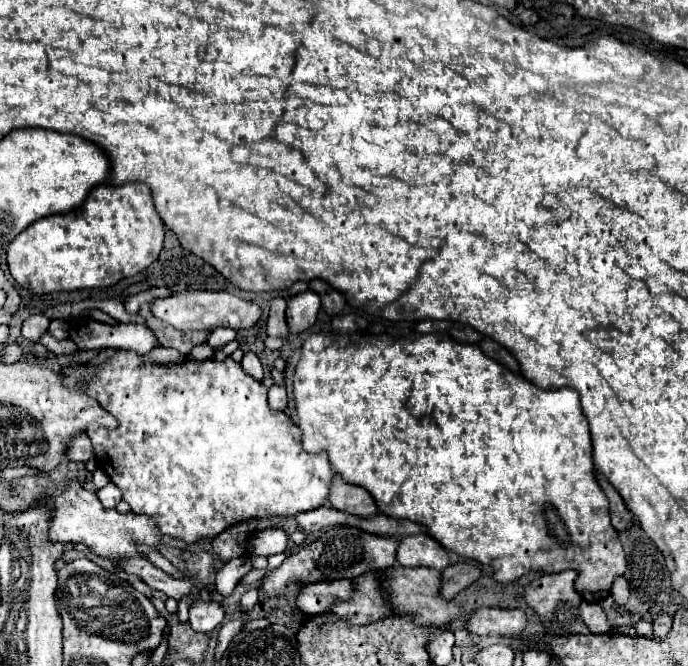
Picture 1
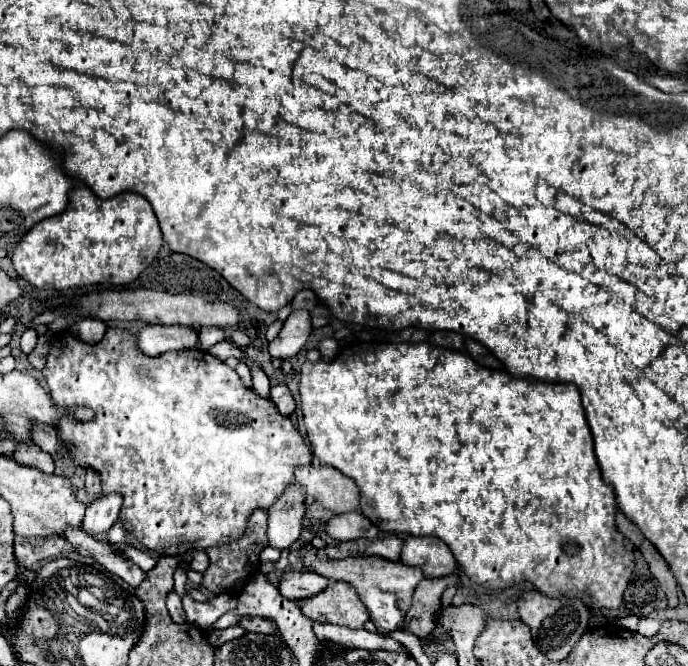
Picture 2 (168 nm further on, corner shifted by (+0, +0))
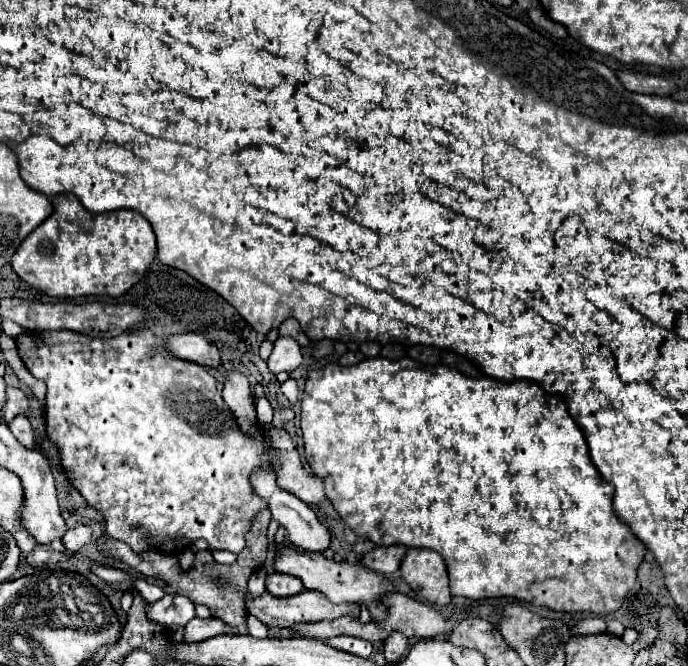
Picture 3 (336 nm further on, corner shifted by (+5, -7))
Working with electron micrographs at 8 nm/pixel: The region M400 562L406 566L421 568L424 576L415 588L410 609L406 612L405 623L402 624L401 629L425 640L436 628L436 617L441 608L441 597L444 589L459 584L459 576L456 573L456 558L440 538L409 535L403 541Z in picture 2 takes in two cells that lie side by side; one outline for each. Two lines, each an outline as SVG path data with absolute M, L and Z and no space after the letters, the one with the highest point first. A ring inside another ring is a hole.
M409 535L403 541L400 562L422 569L426 578L444 578L457 571L450 548L436 537Z
M457 573L444 578L424 577L415 588L410 609L406 612L405 623L401 629L425 640L436 628L436 617L441 608L444 589L458 585L459 581Z

